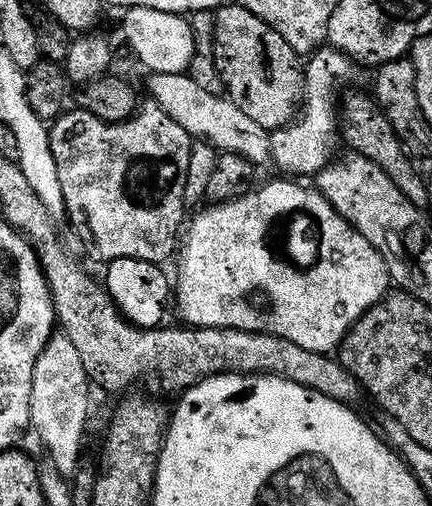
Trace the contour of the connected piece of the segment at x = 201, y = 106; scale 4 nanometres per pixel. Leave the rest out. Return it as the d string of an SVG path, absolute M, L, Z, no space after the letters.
M151 72L147 77L147 94L166 114L174 117L174 121L178 121L178 125L182 125L193 140L209 143L217 152L238 153L257 165L269 162L269 132L258 125L258 121L246 117L246 113L242 113L242 109L224 95L206 93L206 89L201 89L186 73Z

